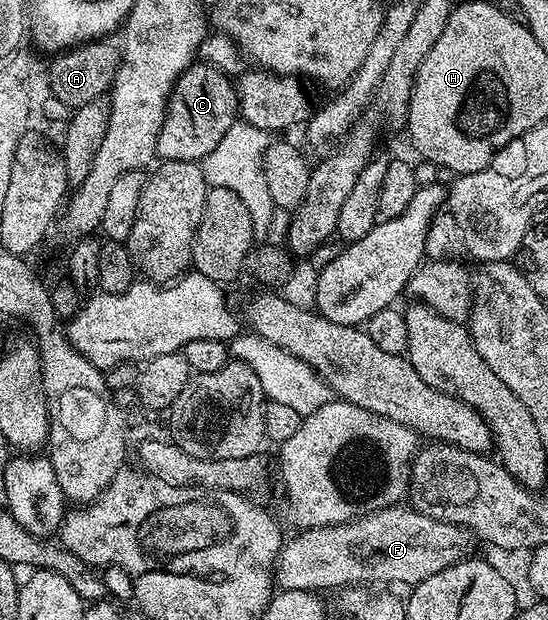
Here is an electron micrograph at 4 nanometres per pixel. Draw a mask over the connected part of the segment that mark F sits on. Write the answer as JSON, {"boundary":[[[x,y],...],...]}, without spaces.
{"boundary":[[[404,505],[381,507],[351,523],[312,527],[296,534],[300,535],[285,542],[276,560],[274,583],[280,591],[320,593],[323,587],[343,589],[368,582],[415,585],[469,558],[474,544],[474,536],[466,528],[426,517]]]}

